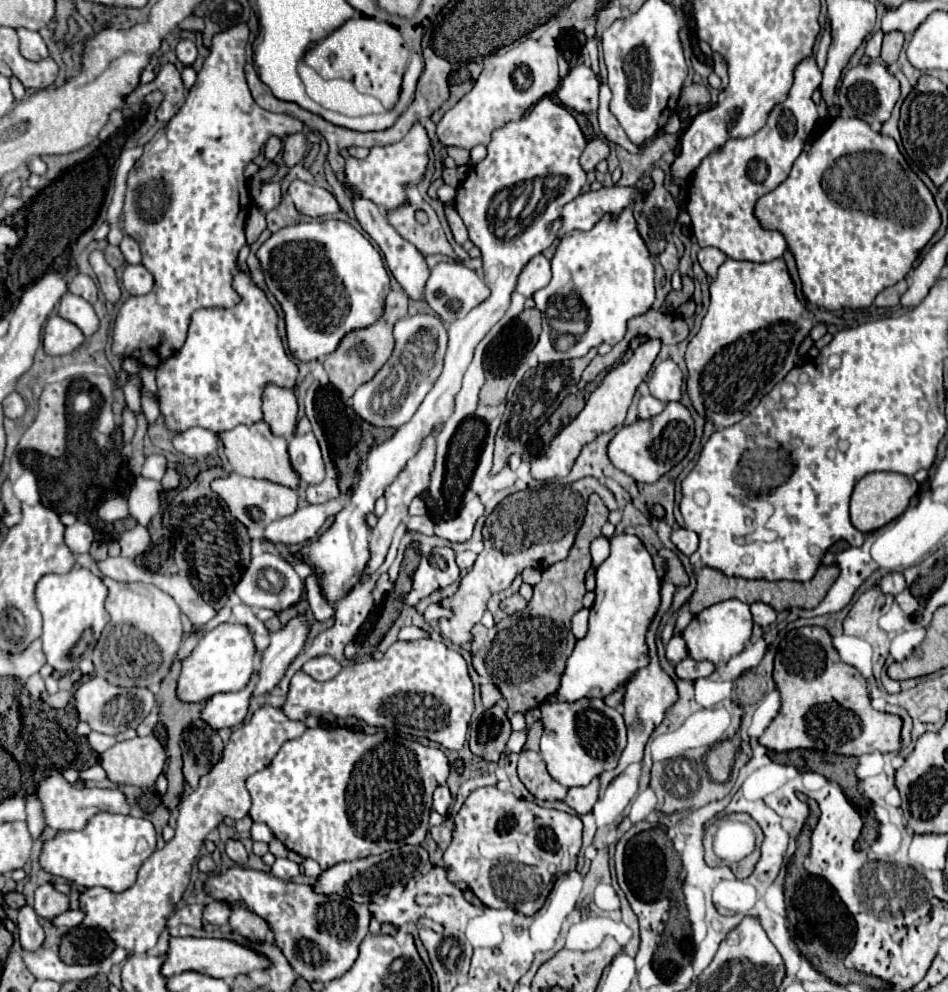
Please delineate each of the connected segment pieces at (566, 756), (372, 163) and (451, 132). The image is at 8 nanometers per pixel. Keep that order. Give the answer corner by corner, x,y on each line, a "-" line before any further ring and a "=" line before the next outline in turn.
578,700
576,704
568,704
568,702
544,702
540,704
540,712
542,712
542,724
544,724
544,734
540,740
540,754
546,762
546,768
550,772
550,776
560,782
566,788
572,786
586,786
590,784
596,776
600,776
606,770
616,768
618,758
626,746
626,728
624,728
624,720
622,714
616,712
614,708
606,706
604,700
=
416,122
410,132
396,144
390,146
376,146
370,150
370,154
364,160
356,160
352,156
346,158
346,180
352,186
352,190
360,192
364,198
376,202
384,212
396,208
406,200
406,182
418,182
426,170
428,164
428,150
430,140
426,136
426,130
420,122
=
526,40
504,54
496,54
494,60
484,66
474,88
438,122
438,138
446,146
460,146
466,150
478,144
486,146
492,140
494,130
520,120
528,108
532,108
542,96
556,92
558,86
556,48
546,48
536,40

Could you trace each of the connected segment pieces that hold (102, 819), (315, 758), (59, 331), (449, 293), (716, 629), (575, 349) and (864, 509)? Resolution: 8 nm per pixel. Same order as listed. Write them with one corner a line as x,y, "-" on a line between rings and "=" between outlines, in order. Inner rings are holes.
98,812
86,828
76,832
60,832
54,840
46,842
40,856
40,866
72,884
86,888
106,886
114,892
122,892
136,882
140,864
156,850
154,826
144,818
132,818
122,814
=
308,728
300,738
284,742
272,762
246,780
252,798
248,816
252,822
264,822
288,850
316,860
320,868
326,870
342,860
366,858
406,844
418,846
428,832
432,792
438,786
436,776
446,780
448,774
450,762
440,748
422,746
398,734
=
52,314
44,326
44,352
48,356
64,356
76,350
84,342
82,332
68,324
68,320
=
436,264
430,270
430,278
424,290
424,300
444,322
454,322
458,318
464,318
472,308
482,304
488,296
490,296
490,290
486,282
474,270
462,264
=
724,600
720,604
714,604
712,608
706,608
704,612
696,614
692,622
686,626
682,638
688,648
688,656
694,660
710,660
714,664
728,662
732,656
738,656
746,642
752,636
752,614
750,606
740,600
=
626,208
616,222
610,222
608,218
602,218
602,220
600,220
592,230
588,230
588,232
576,232
576,230
574,230
574,232
562,236
560,242
558,242
556,254
554,254
554,258
552,258
552,280
548,282
548,286
540,288
534,296
536,296
536,308
542,312
542,334
540,334
540,338
538,338
536,346
534,346
534,354
536,354
536,358
538,358
540,364
560,362
560,360
572,360
572,358
582,358
582,356
588,354
590,348
600,346
602,342
612,344
612,346
614,346
616,342
620,342
620,340
624,338
626,330
628,330
628,320
632,320
634,316
640,316
640,314
648,312
648,310
652,308
652,304
654,304
654,262
652,262
652,258
648,256
648,248
646,248
644,240
640,240
640,234
638,234
638,230
636,230
636,220
634,220
634,216
632,216
632,208
-
572,294
580,298
580,302
584,304
584,312
576,312
576,310
574,310
576,306
570,306
568,296
572,296
=
870,472
854,486
850,500
850,520
864,534
878,530
898,518
908,508
910,498
918,491
919,484
912,476
904,476
898,472

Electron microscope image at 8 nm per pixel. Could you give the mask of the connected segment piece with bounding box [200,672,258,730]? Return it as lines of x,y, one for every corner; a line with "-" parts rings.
256,672
252,674
248,686
240,692
226,692
226,694
216,694
208,698
202,706
200,718
212,728
212,730
222,730
222,728
236,728
242,724
248,712
248,700
252,694
252,688
256,686

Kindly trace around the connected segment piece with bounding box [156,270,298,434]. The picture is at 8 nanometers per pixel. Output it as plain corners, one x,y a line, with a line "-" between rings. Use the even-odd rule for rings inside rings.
240,270
234,276
232,288
238,292
240,302
226,310
202,308
192,314
188,338
184,346
168,360
164,360
156,370
156,382
160,392
160,414
168,430
180,434
192,426
202,426
212,432
232,430
238,424
256,424
262,420
260,398
268,384
282,388
294,388
298,378
296,362
286,354
282,338
278,334
278,314
268,302
264,290
256,286
246,270

